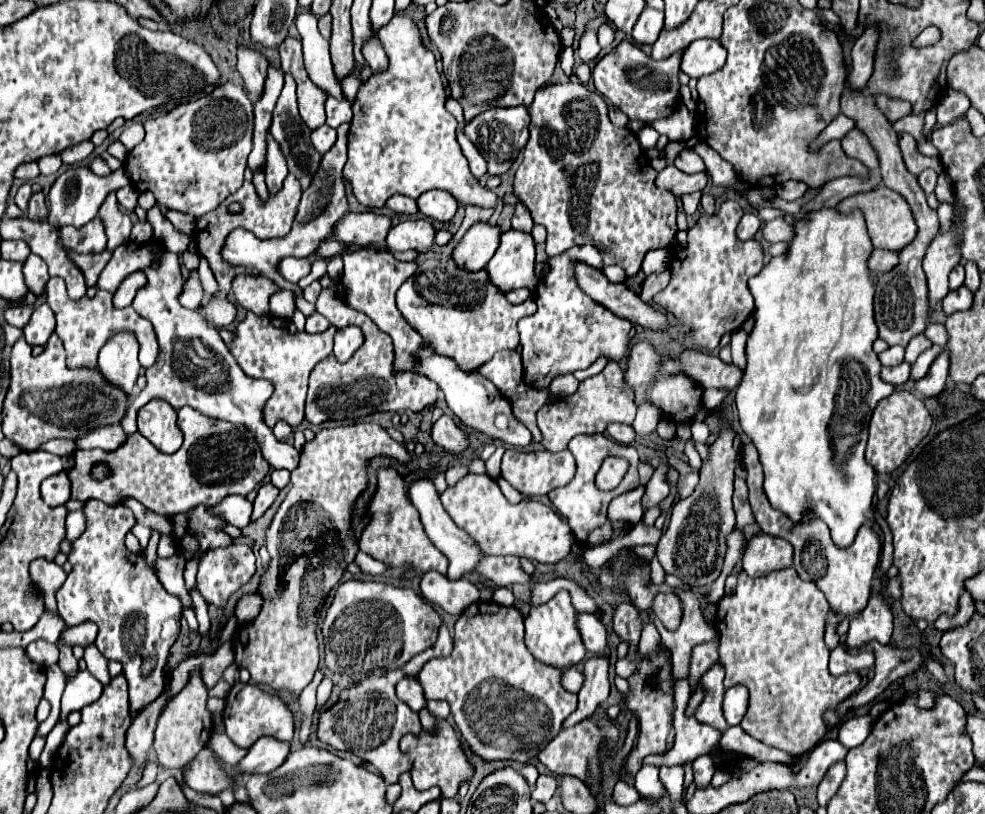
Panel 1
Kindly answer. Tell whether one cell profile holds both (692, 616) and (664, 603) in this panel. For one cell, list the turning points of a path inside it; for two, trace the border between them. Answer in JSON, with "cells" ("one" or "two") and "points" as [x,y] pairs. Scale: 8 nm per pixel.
{"cells":"two","points":[[657,621],[661,621],[672,632],[679,628],[683,617],[683,605],[680,595],[676,595],[676,593]]}

